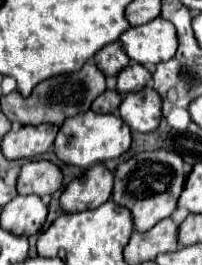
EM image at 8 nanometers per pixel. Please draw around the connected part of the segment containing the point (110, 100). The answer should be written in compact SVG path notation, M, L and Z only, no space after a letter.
M106 90L92 102L92 110L100 114L116 114L120 102L122 102L122 96L116 90Z

